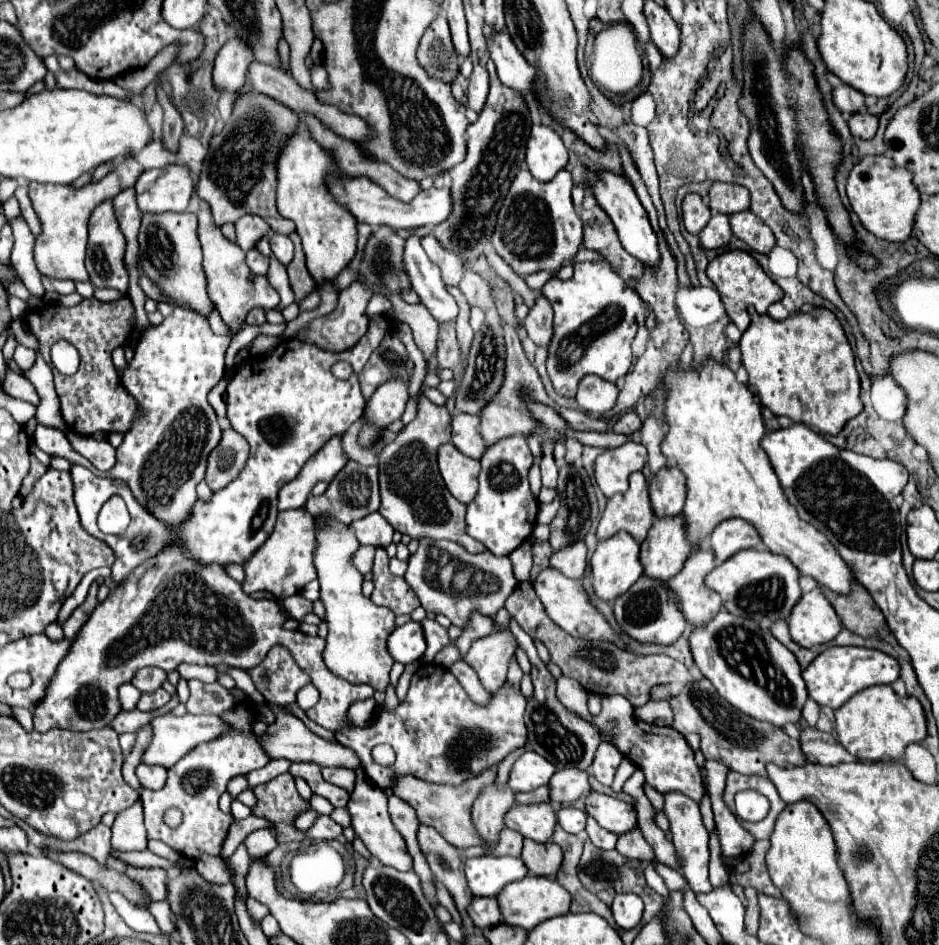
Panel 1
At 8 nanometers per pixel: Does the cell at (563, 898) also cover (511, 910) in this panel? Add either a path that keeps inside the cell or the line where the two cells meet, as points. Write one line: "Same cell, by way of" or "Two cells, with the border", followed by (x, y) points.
Same cell, by way of (537, 902)

